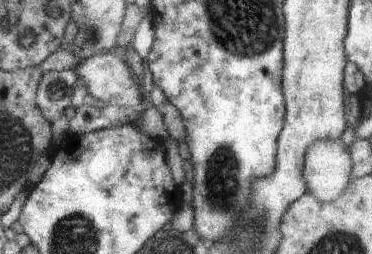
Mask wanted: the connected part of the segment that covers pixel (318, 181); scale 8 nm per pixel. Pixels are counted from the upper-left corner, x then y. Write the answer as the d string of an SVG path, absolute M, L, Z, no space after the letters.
M320 139L309 145L303 162L306 193L323 203L334 202L353 178L350 148L340 139Z

